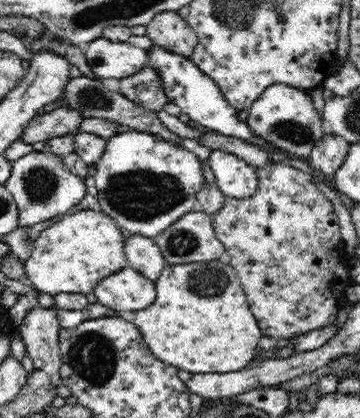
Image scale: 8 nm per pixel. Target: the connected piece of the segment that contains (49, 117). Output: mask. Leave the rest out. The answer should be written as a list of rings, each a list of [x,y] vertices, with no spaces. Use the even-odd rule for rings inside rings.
[[[55,108],[44,115],[32,118],[29,126],[23,130],[23,134],[17,140],[33,144],[69,134],[75,135],[81,122],[83,122],[83,113],[77,109]]]

